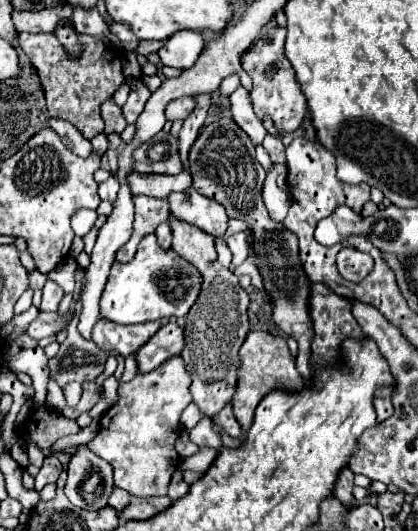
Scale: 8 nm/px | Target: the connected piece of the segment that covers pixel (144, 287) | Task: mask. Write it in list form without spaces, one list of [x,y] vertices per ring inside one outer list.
[[[155,234],[143,238],[137,254],[129,262],[113,262],[99,308],[101,320],[115,324],[141,324],[159,318],[179,318],[189,312],[199,294],[199,272],[173,250],[163,250]]]

